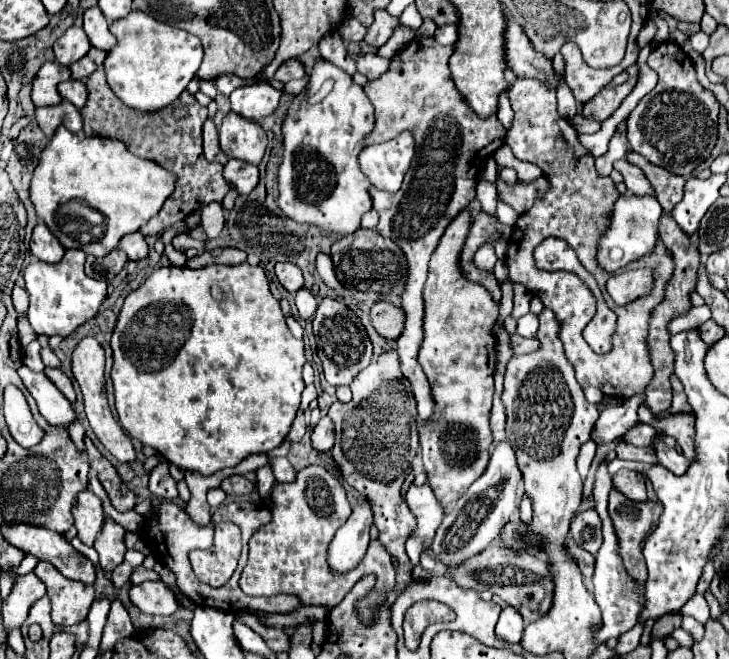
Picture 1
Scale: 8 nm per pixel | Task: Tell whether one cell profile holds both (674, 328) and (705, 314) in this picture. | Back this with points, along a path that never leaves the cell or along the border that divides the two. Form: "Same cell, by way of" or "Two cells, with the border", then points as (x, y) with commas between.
Same cell, by way of (690, 322)

